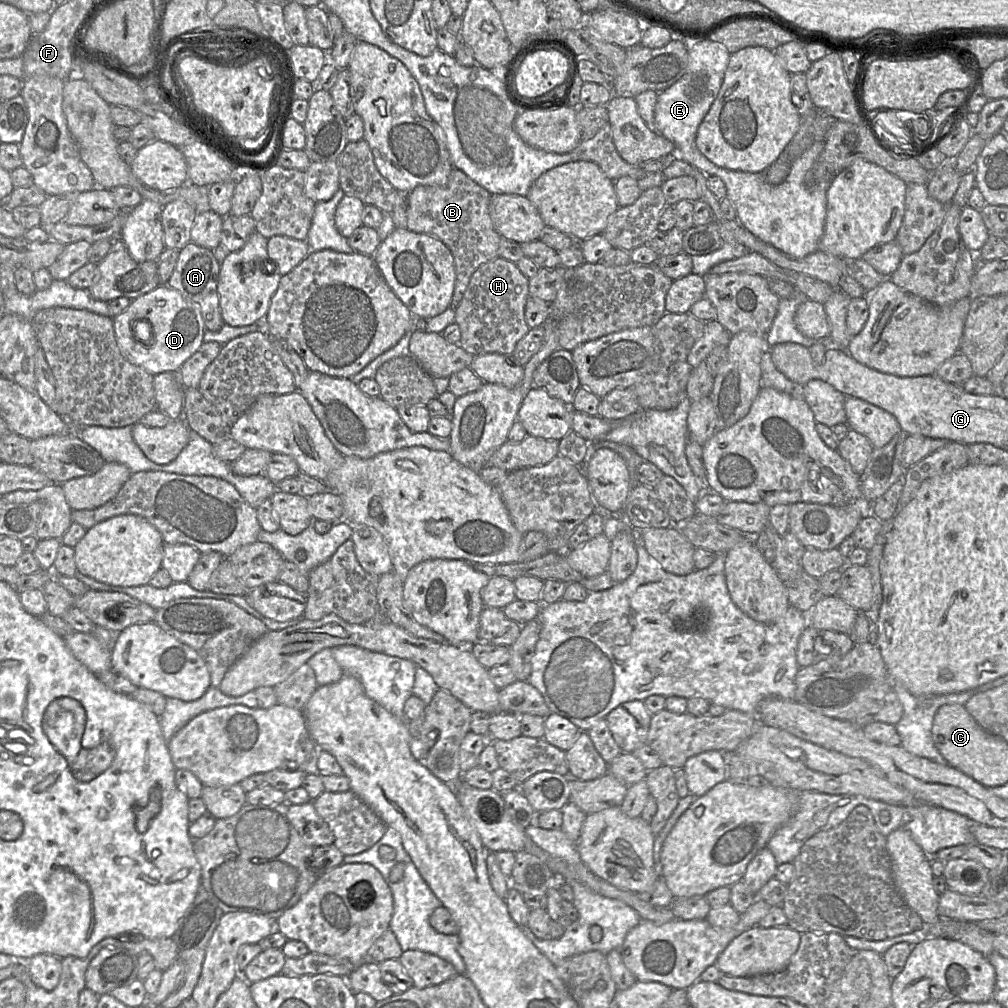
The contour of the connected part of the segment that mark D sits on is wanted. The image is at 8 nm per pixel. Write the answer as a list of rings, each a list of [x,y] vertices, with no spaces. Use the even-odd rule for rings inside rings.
[[[161,284],[134,298],[123,312],[113,317],[113,320],[121,354],[127,361],[152,375],[163,372],[177,373],[182,364],[204,342],[203,335],[206,329],[199,306],[167,284]],[[141,321],[147,321],[152,328],[151,338],[147,342],[139,341],[134,337],[133,327]]]

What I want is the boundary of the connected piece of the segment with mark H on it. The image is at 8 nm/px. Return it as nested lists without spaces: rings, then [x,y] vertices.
[[[497,257],[479,266],[471,276],[460,304],[455,308],[455,323],[461,330],[459,346],[473,356],[487,353],[512,354],[517,343],[530,329],[525,320],[525,306],[529,297],[529,278],[516,263]]]

